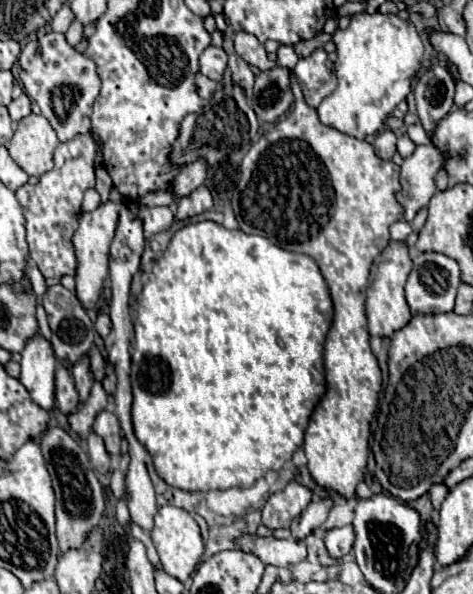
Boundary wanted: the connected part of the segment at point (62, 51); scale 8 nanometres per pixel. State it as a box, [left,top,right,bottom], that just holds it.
[19,31,101,141]

